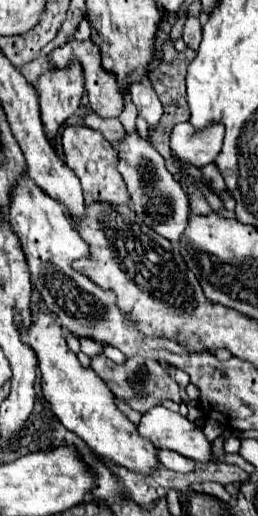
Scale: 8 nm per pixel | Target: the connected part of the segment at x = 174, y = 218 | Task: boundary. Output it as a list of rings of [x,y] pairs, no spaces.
[[[127,134],[121,146],[115,146],[121,158],[119,170],[129,188],[131,206],[143,214],[143,222],[169,242],[179,242],[189,226],[189,198],[177,178],[165,168],[163,156],[141,136]]]

